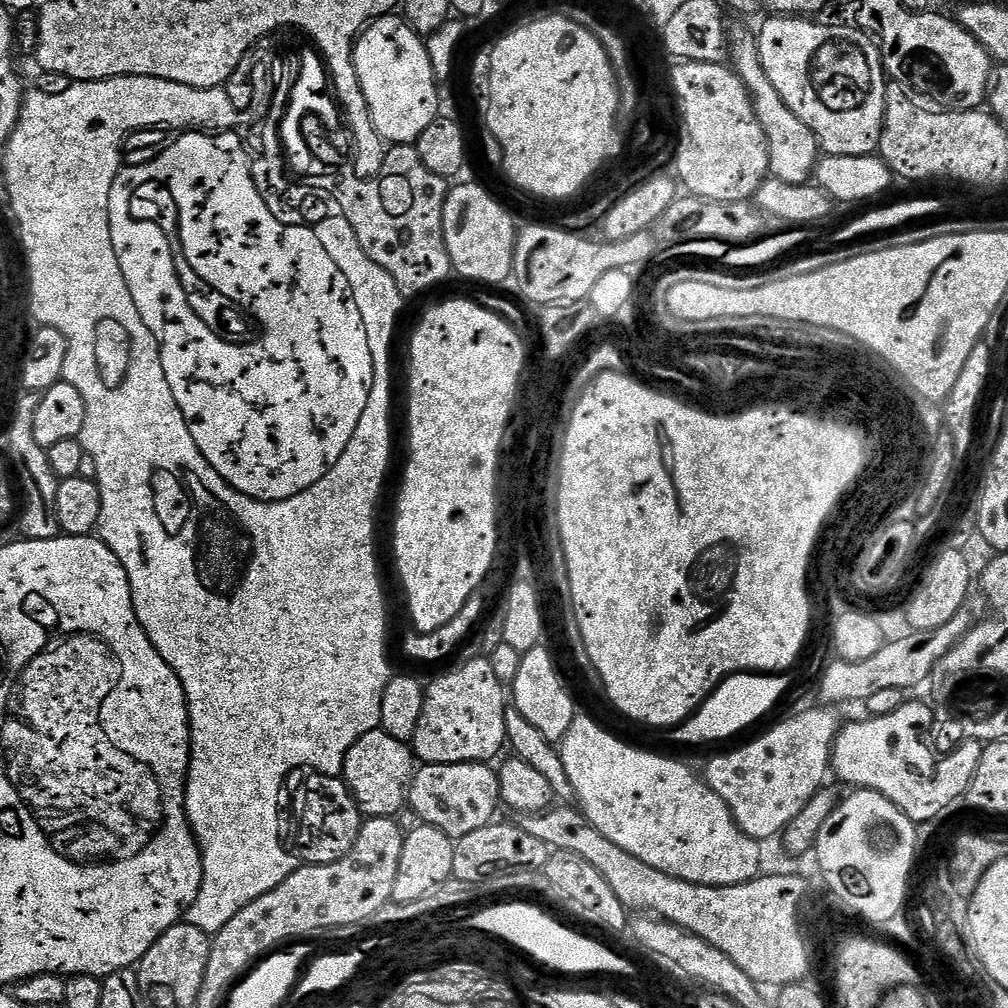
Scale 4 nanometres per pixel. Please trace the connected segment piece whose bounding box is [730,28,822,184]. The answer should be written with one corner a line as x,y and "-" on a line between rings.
744,28
731,29
730,32
730,60
734,65
734,71
746,86
746,90
752,95
752,105
756,111
759,127
762,129
762,139
767,149
767,160
769,173
775,179
791,184
806,184
813,179
818,161
822,156
822,149
816,143
816,136
782,102
782,94
774,90
774,82
766,78
766,70
762,70
762,58
758,54
756,36
748,33

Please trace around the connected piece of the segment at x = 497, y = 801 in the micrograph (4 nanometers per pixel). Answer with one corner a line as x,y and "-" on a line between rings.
420,764
415,769
412,783
408,786
407,807
417,816
420,824
429,824
451,840
466,838
470,830
478,830
482,826
493,823
496,807
501,807
500,778
495,767
483,764

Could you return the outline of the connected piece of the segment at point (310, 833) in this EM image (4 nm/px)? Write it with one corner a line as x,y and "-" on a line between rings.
312,774
304,784
304,801
300,804
300,829
296,832
294,852
304,864
333,864
358,842
362,817
360,807
348,784
340,776

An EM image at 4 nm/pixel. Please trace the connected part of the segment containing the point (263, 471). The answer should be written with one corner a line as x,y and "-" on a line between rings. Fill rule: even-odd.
224,136
224,140
190,138
186,142
180,140
177,148
172,148
172,152
164,152
164,156
160,156
160,160
156,160
156,164
148,164
148,168
140,168
135,163
131,166
121,167
119,174
114,178
114,186
110,190
108,217
110,218
110,238
114,242
114,254
120,256
120,273
130,290
130,298
134,298
134,306
138,306
138,314
142,314
142,322
146,322
146,330
150,330
150,334
154,334
156,345
160,348
162,370
166,370
166,382
170,382
174,402
178,402
178,410
182,410
182,418
186,418
186,426
190,426
190,438
194,438
194,442
198,442
198,450
202,450
206,462
210,462
210,466
214,466
214,470
218,470
218,474
222,474
222,478
226,478
226,482
230,482
230,486
234,486
234,490
255,500
270,503
278,502
283,496
293,496
299,489
310,486
310,482
322,475
328,468
328,464
332,464
332,460
336,460
336,456
340,456
340,448
344,448
348,436
352,436
352,428
356,428
356,420
360,420
360,412
364,412
364,400
368,400
368,387
371,383
371,356
368,355
368,343
365,340
363,324
360,323
356,305
352,302
353,295
349,295
348,283
345,283
344,276
336,270
332,260
325,256
325,247
321,247
321,244
314,239
315,231
311,227
308,227
304,232
280,228
280,224
276,224
276,220
272,220
272,216
268,216
268,212
264,212
264,207
265,204
260,204
260,196
256,196
256,191
252,189
252,180
248,180
248,167
244,165
244,152
240,152
240,144
236,144
236,140
232,140
232,136
-
174,278
184,278
182,288
190,292
188,294
188,298
192,298
190,306
172,304
178,308
174,308
174,310
166,308
166,284
174,286
176,284

